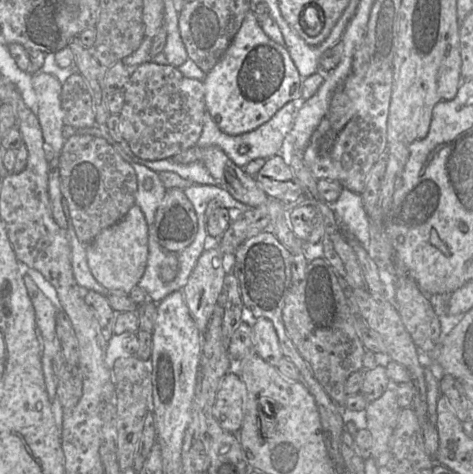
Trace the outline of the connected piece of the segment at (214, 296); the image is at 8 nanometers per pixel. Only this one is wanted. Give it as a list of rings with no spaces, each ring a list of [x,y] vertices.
[[[220,248],[205,249],[198,258],[182,293],[198,330],[203,332],[223,291],[228,273],[223,268]]]

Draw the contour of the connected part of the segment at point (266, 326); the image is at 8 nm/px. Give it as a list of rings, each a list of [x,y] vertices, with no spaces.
[[[265,318],[253,326],[254,352],[268,364],[277,367],[283,357],[273,323]]]

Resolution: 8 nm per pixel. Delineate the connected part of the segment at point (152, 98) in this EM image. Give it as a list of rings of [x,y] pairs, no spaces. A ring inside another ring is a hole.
[[[147,61],[131,70],[123,94],[121,133],[136,156],[169,159],[197,144],[207,112],[203,81],[185,77],[175,66]]]

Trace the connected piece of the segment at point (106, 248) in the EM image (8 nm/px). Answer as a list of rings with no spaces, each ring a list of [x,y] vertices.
[[[133,205],[115,225],[103,230],[85,245],[87,261],[94,278],[107,290],[125,293],[136,287],[142,278],[148,259],[148,225],[138,205]]]

